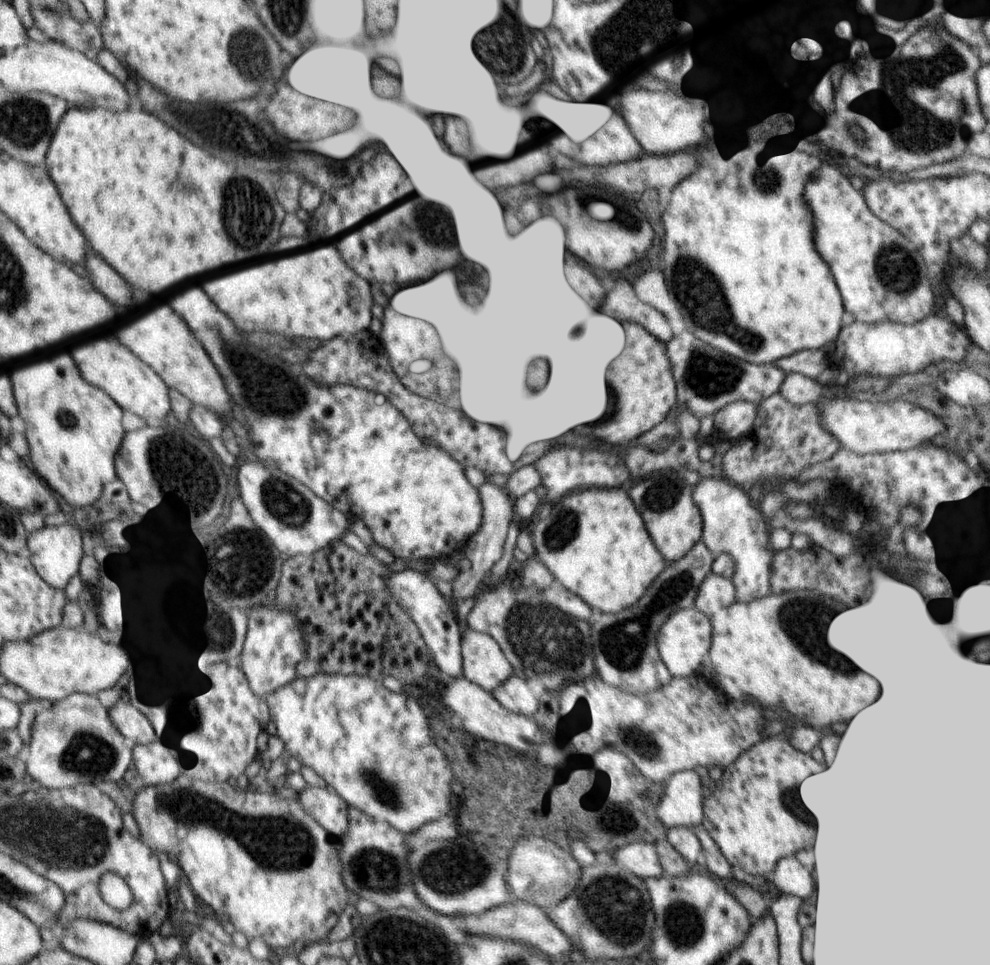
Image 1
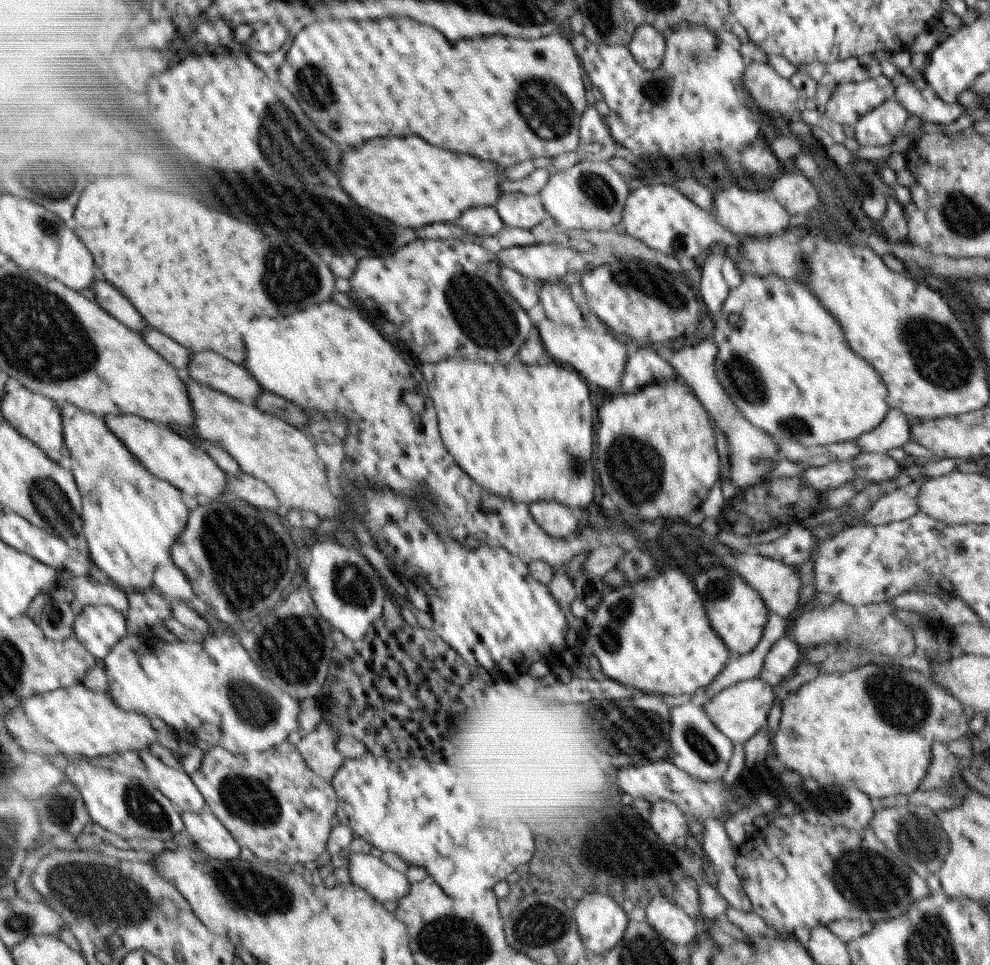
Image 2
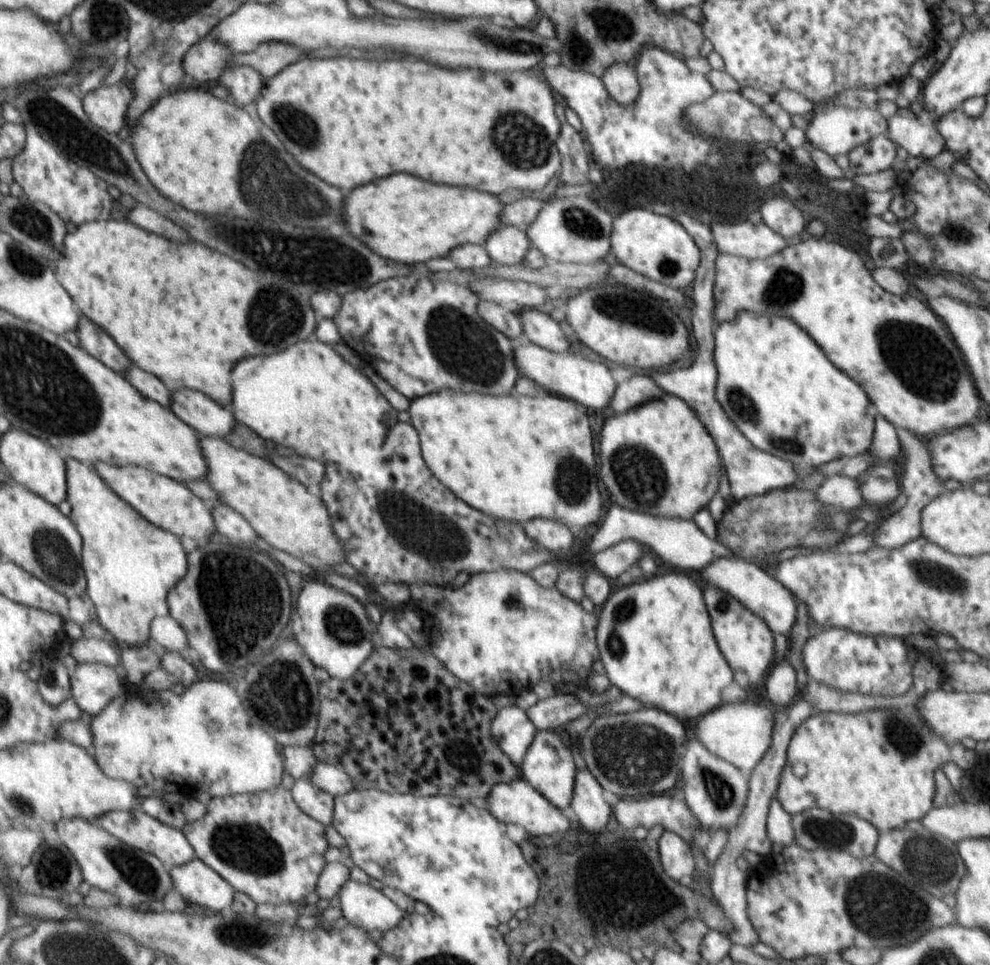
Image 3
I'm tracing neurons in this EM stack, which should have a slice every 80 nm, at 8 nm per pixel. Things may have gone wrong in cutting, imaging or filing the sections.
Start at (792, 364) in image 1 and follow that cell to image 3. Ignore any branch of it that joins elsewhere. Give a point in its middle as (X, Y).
(886, 448)

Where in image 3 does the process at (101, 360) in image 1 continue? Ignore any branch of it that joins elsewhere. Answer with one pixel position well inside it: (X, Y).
(167, 503)

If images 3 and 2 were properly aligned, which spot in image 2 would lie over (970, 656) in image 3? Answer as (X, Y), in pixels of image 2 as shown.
(969, 621)

